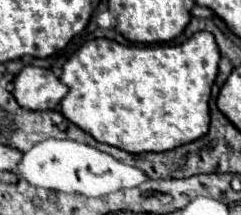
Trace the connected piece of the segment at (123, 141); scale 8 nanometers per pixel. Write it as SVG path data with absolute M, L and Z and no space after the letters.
M197 32L183 44L123 46L107 38L85 42L63 66L61 82L69 86L69 94L61 100L61 112L97 142L117 146L129 154L173 150L207 134L211 120L209 96L219 58L219 48L209 32Z

